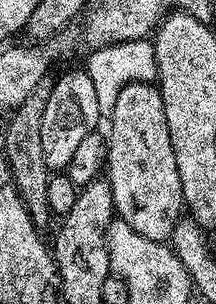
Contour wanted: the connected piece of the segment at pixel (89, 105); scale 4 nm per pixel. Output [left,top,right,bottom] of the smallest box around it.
[41,69,101,171]

